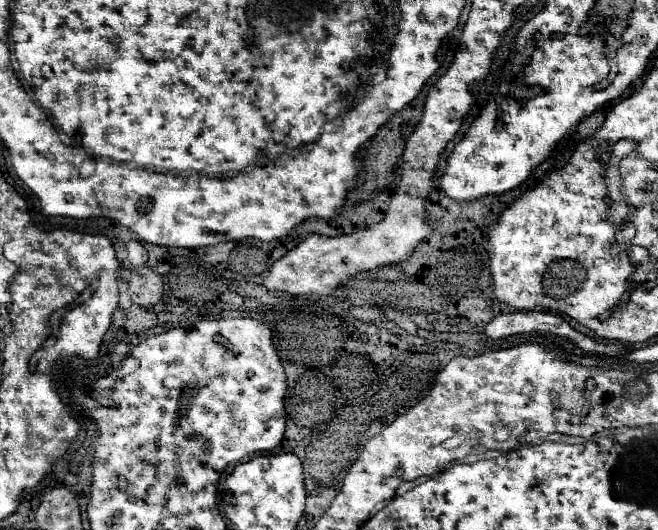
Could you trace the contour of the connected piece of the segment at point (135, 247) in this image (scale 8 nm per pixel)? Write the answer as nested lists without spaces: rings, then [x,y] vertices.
[[[128,241],[128,261],[132,267],[146,265],[148,251],[144,249],[144,245],[140,241]]]

